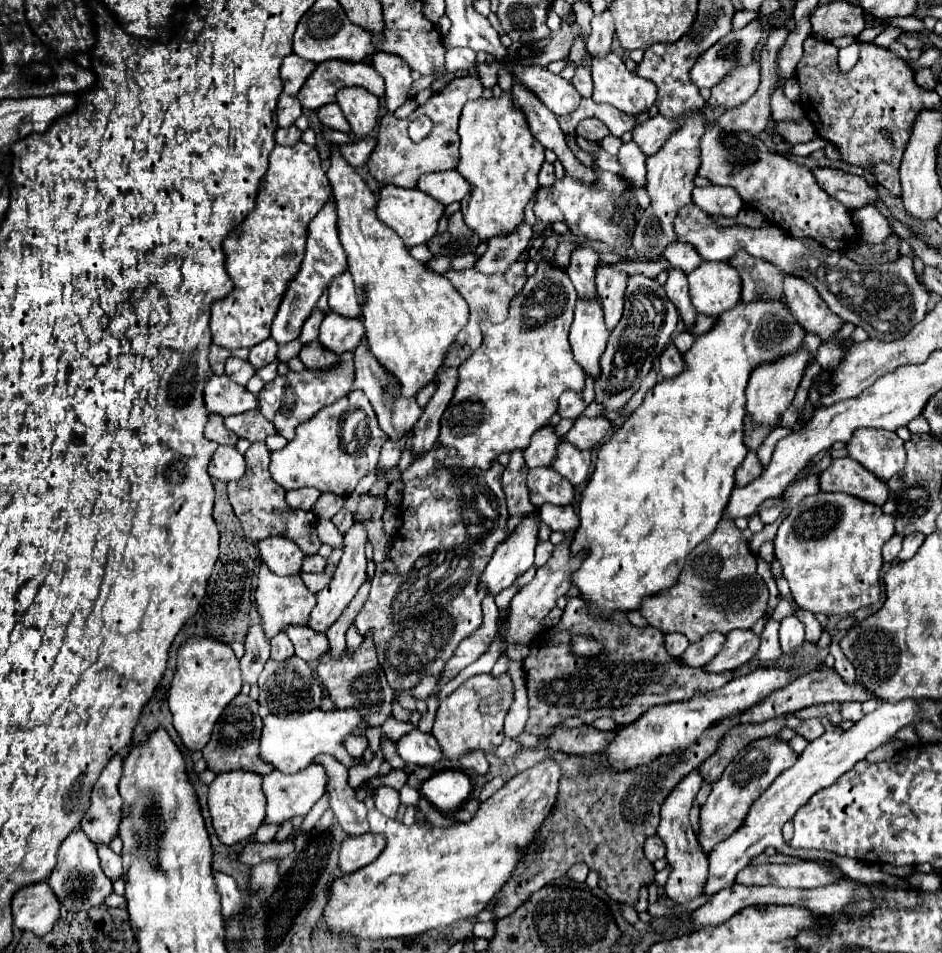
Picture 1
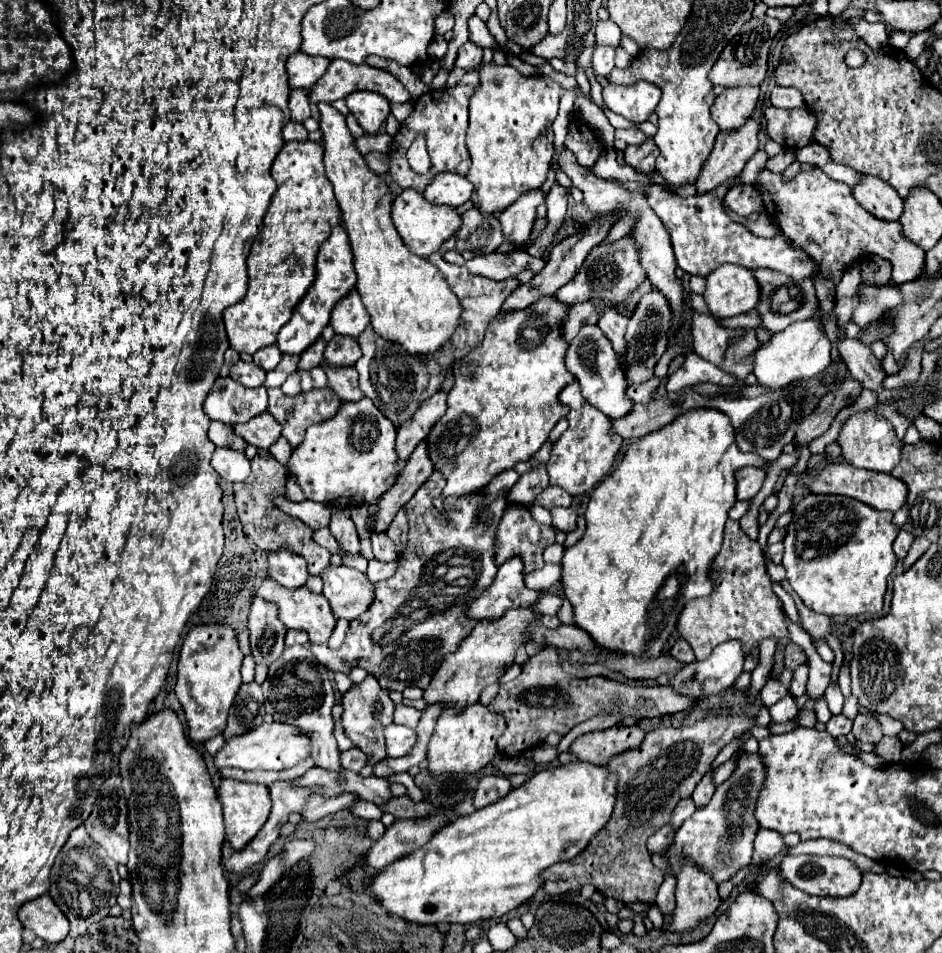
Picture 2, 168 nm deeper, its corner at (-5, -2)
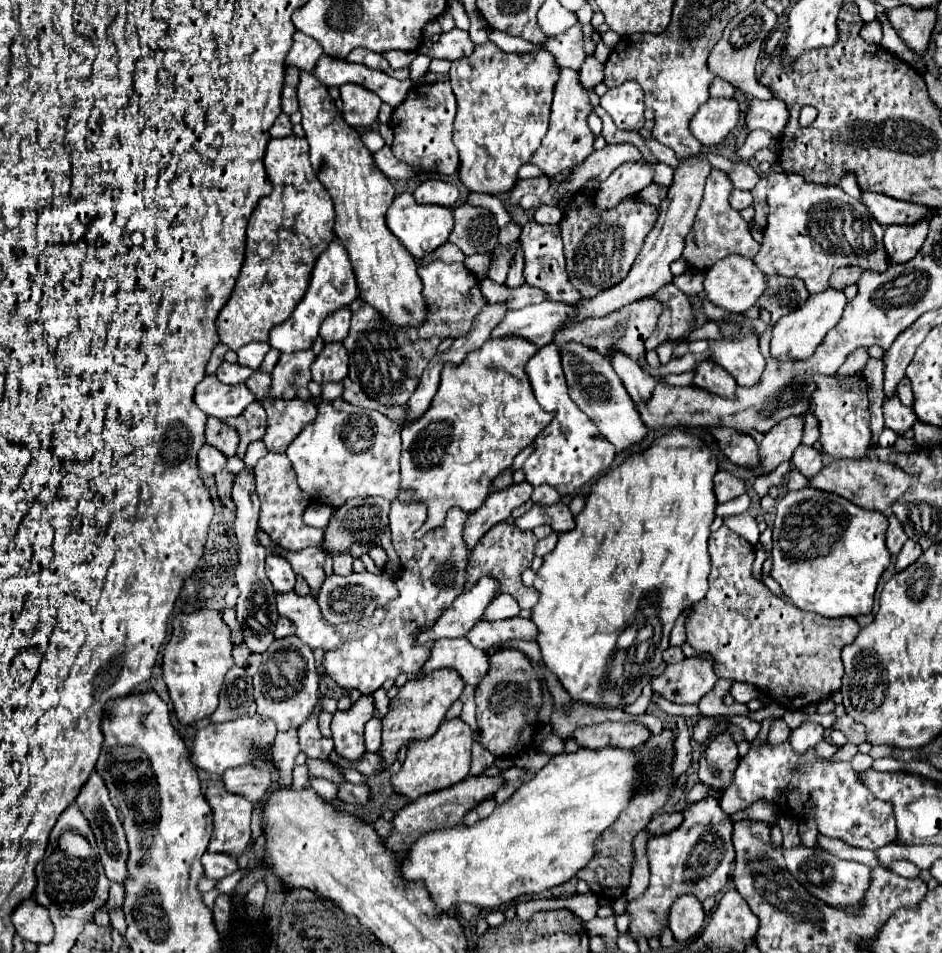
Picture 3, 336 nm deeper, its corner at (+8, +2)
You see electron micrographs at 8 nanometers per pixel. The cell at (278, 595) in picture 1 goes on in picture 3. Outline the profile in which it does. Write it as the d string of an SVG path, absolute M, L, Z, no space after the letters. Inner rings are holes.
M295 592L277 594L277 610L281 616L289 618L297 626L295 634L313 650L319 648L329 652L343 644L341 636L335 632L335 626L323 620L319 604L317 600L313 600L311 594L307 596L299 596Z

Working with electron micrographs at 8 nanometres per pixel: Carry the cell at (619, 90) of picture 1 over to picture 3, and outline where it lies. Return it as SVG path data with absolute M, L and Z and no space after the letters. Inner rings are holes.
M625 82L617 88L611 88L603 98L601 106L613 118L621 130L641 130L645 124L643 118L643 90L637 82Z

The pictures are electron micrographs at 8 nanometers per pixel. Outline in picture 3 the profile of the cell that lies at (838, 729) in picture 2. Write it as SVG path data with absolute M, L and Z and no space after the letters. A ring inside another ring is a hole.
M803 722L791 732L791 748L795 752L807 752L807 748L813 748L819 740L823 740L823 726L817 722Z

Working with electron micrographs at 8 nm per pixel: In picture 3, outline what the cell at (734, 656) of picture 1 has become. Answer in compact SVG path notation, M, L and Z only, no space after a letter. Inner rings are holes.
M685 658L683 662L671 664L663 670L661 676L651 680L651 688L655 694L663 696L669 702L675 704L697 704L709 690L713 690L717 682L717 676L713 672L713 660L699 660L699 658Z

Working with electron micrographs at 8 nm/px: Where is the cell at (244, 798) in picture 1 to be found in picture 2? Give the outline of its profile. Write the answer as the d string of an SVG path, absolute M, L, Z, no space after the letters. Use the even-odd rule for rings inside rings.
M224 778L220 782L220 788L218 788L218 800L220 800L222 808L224 808L226 840L230 842L230 846L234 850L240 850L256 836L256 832L260 832L260 828L268 820L270 806L272 806L268 788L262 786L262 784L252 784L252 782L240 782L240 780Z

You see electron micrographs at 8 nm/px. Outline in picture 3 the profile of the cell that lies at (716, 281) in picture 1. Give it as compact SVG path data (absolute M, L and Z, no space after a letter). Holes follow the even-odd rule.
M727 256L719 262L715 262L707 272L705 272L705 292L707 298L729 312L747 312L767 290L765 284L765 274L759 272L757 264L751 258L743 256Z

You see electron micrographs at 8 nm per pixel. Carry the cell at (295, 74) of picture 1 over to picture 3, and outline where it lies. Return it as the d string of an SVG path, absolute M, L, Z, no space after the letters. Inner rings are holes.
M295 32L293 34L293 46L287 54L287 66L297 66L299 70L305 70L305 72L313 72L319 56L323 54L323 48L311 40L309 36L305 36L303 32Z

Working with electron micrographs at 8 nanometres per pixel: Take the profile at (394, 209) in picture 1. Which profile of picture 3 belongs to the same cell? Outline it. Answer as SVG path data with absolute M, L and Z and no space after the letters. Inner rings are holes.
M403 192L393 200L391 208L387 210L387 226L401 240L401 244L413 254L413 258L421 260L421 258L433 254L439 246L443 246L447 242L447 238L453 230L453 212L443 206L417 204L413 194Z

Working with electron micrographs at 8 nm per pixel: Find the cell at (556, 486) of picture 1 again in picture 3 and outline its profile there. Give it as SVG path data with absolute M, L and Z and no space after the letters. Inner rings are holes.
M543 484L543 486L539 486L539 488L533 490L531 500L533 500L535 504L541 504L541 506L551 506L551 504L559 502L559 492L555 492L555 488Z

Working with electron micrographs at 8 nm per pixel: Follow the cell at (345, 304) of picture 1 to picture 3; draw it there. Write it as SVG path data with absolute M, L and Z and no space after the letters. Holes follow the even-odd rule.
M343 308L343 310L331 314L327 318L327 322L321 324L321 338L325 340L325 344L329 344L329 342L343 342L347 338L349 318L351 318L349 308Z

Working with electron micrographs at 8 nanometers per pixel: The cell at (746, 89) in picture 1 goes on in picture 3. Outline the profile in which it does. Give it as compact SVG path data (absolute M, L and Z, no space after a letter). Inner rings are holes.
M709 98L691 118L691 134L703 148L719 146L737 126L739 104L733 98Z

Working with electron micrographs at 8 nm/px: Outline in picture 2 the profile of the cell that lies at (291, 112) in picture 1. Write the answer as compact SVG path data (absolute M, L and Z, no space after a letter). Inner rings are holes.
M292 90L290 92L290 116L296 122L304 122L306 118L310 118L312 108L310 108L310 100L308 100L308 92L304 90Z

